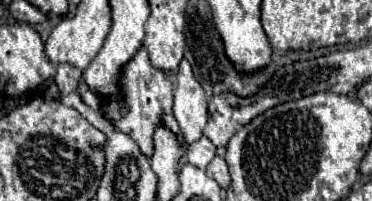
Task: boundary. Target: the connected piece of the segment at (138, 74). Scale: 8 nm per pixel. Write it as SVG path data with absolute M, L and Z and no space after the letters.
M139 49L137 55L127 63L127 67L123 71L123 79L121 79L121 91L125 95L129 113L123 119L115 121L113 125L119 131L131 135L133 141L141 147L141 151L145 151L145 155L151 155L151 151L153 151L153 131L155 131L157 125L169 127L181 139L177 121L173 119L173 113L171 113L173 85L171 85L171 81L167 79L167 75L163 71L157 71L149 63L149 57L147 57L147 51L145 49Z

